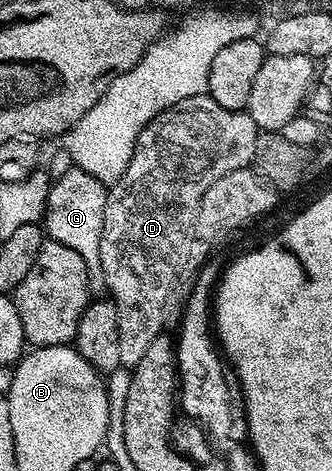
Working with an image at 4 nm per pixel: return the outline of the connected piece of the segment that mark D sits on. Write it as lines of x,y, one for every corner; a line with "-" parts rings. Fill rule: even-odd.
208,93
204,95
196,95
195,97
187,97
183,101
179,101
175,105
171,105
166,111
161,111
148,125
139,133
135,149
131,153
131,161
127,165
127,169
123,173
123,177
119,177
116,183
108,188
105,197
105,208
103,209
103,229
101,230
101,240
99,241
99,261
103,269
103,277
105,285
111,285
111,289
115,289
115,293
119,295
119,305
117,309
117,320
119,329
123,329
123,337
119,337
119,361
127,361
127,367
133,368
139,365
139,360
143,358
143,353
147,353
147,349
151,346
151,341
158,335
162,334
165,329
165,306
169,303
169,294
173,291
173,282
177,279
177,254
181,251
187,237
190,238
194,224
197,222
197,213
199,205
203,201
203,193
207,193
207,189
211,189
211,185
215,185
215,181
219,181
219,177
227,177
227,173
235,173
239,169
249,167
253,161
255,153
255,141
259,134
259,129
255,125
255,121
250,117
248,110
232,111
231,109
223,109
223,105
216,103

